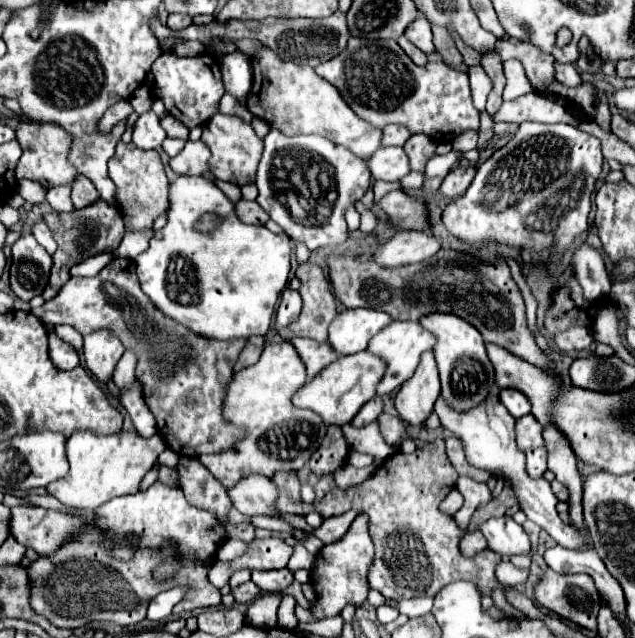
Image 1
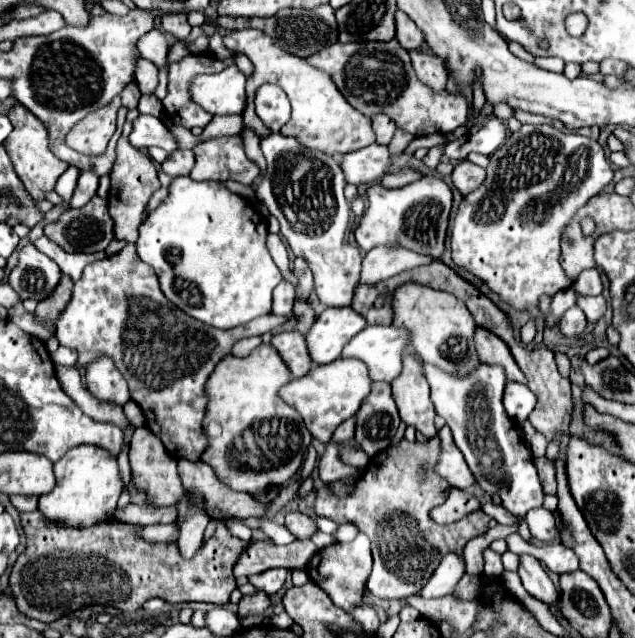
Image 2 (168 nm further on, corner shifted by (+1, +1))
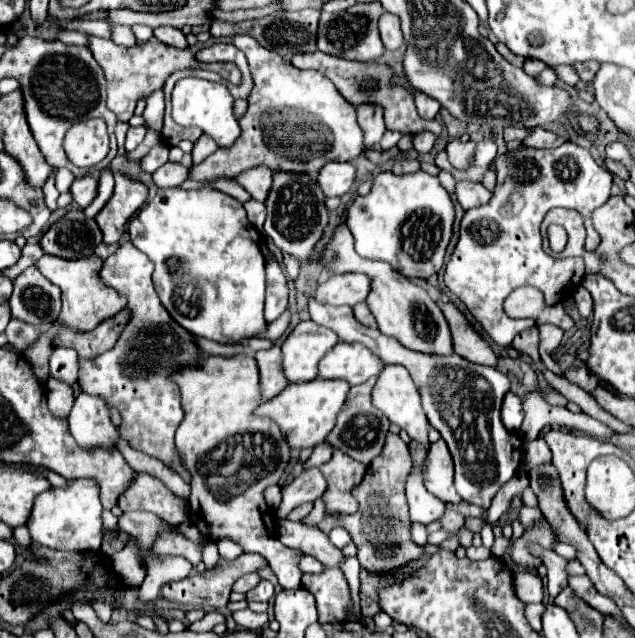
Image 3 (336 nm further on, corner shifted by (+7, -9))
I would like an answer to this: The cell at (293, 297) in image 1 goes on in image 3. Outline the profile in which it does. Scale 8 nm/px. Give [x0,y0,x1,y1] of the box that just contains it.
[265,254,287,322]

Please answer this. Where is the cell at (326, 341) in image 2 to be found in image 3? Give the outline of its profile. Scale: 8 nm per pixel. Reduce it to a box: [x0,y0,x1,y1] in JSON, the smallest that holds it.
[281,320,339,382]

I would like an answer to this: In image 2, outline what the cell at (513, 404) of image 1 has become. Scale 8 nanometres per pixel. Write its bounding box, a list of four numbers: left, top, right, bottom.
[503,382,535,424]

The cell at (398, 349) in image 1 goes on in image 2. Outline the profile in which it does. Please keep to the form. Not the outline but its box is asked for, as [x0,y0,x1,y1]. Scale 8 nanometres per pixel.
[343,326,411,382]

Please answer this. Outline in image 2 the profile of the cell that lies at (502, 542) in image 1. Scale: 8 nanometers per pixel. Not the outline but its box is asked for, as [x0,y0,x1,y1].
[519,554,559,608]

